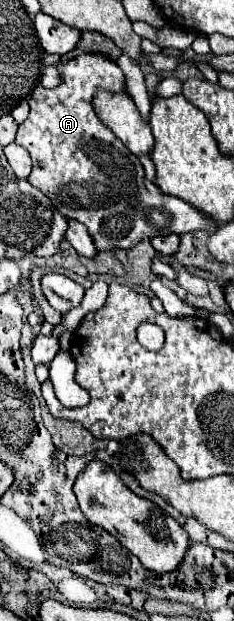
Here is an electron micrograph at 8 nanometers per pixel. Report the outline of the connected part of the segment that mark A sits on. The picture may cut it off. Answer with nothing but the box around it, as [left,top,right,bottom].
[16,53,218,249]

